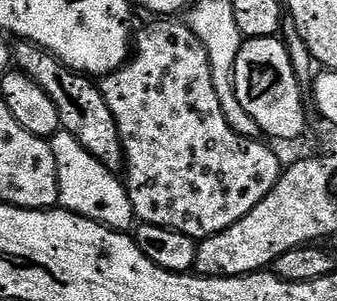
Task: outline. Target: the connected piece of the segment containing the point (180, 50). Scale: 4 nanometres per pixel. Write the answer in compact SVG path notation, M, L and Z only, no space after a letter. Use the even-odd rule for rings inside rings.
M185 21L151 22L154 23L139 34L137 31L126 63L101 79L104 104L108 104L120 132L125 158L124 185L132 200L135 219L147 226L172 228L201 240L244 220L276 188L284 162L272 147L265 146L270 144L244 136L228 124L224 108L220 108L220 96L216 96L216 84L212 84L208 52L204 52L204 44L200 44Z

